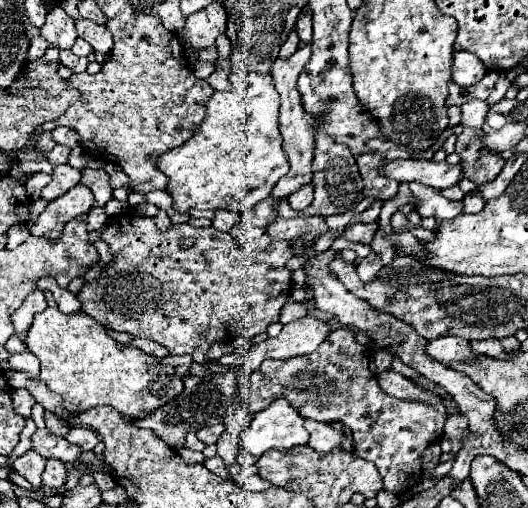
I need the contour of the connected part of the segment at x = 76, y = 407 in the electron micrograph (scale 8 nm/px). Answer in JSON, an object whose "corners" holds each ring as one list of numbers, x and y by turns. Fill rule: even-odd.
{"corners":[[44,290,44,296,48,308,34,316,26,334,26,346,40,358,40,380,64,398,68,412,82,412,106,404,126,418,142,418,182,392,182,378,174,366,160,364,160,358,140,348,118,344,106,328,88,314,64,314,48,290]]}

